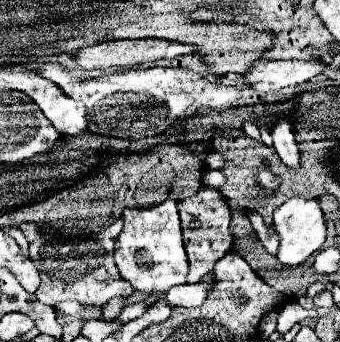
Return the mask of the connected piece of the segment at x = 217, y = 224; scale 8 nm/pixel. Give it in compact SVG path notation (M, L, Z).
M202 186L192 198L186 198L178 202L178 212L182 220L182 234L184 234L184 246L188 252L190 272L188 282L198 282L202 276L214 270L214 264L232 250L234 238L230 234L230 208L226 206L226 200L222 200L222 194L216 188Z

